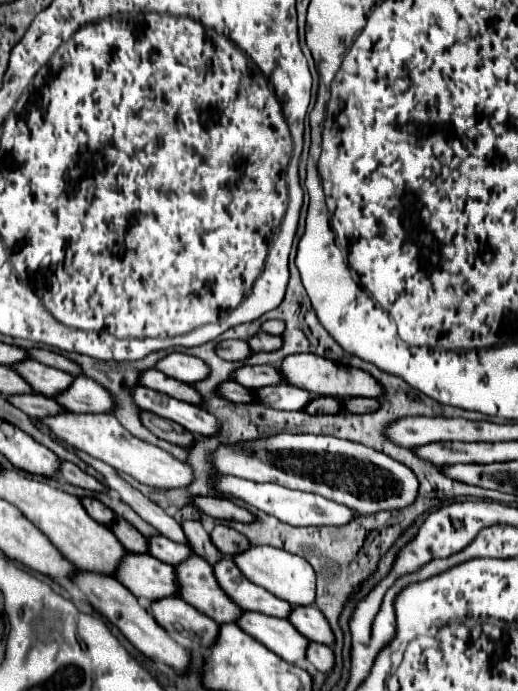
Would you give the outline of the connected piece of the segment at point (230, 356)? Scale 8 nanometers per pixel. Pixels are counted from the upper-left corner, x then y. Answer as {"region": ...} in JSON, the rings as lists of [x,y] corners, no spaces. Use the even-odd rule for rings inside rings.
{"region":[[[219,341],[215,353],[225,361],[243,361],[251,355],[251,349],[245,345],[245,341]]]}

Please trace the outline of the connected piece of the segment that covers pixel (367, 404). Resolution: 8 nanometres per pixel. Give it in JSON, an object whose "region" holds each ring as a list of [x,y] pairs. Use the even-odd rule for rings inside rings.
{"region":[[[351,397],[343,401],[343,409],[349,413],[369,413],[379,407],[377,399],[367,399],[367,397]]]}

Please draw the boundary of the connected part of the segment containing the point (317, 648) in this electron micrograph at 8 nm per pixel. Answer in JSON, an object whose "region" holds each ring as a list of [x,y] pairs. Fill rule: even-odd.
{"region":[[[309,641],[307,645],[307,661],[321,673],[329,673],[333,667],[333,651],[329,645]]]}

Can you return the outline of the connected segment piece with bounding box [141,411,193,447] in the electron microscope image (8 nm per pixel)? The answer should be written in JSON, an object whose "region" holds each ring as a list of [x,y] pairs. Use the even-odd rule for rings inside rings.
{"region":[[[141,411],[141,423],[151,433],[155,433],[159,439],[165,439],[169,443],[175,443],[175,445],[181,445],[181,447],[189,447],[193,443],[193,435],[185,427],[181,427],[179,423],[175,423],[171,419],[163,419],[155,413]]]}

